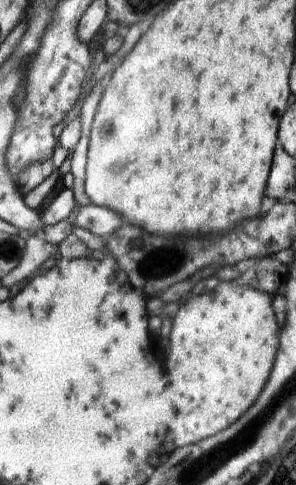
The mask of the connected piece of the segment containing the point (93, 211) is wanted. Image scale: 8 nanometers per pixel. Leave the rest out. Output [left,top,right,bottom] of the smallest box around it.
[74,202,124,238]

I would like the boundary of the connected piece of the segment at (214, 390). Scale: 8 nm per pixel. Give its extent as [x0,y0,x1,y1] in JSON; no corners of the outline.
[164,282,278,446]

